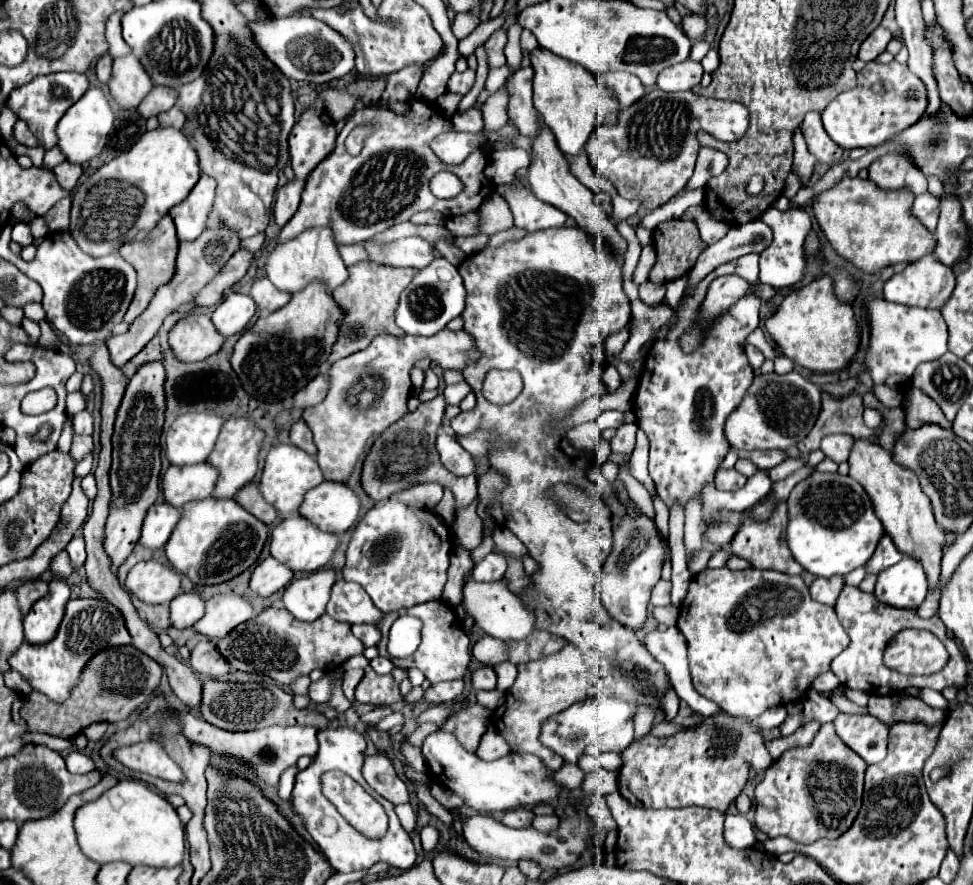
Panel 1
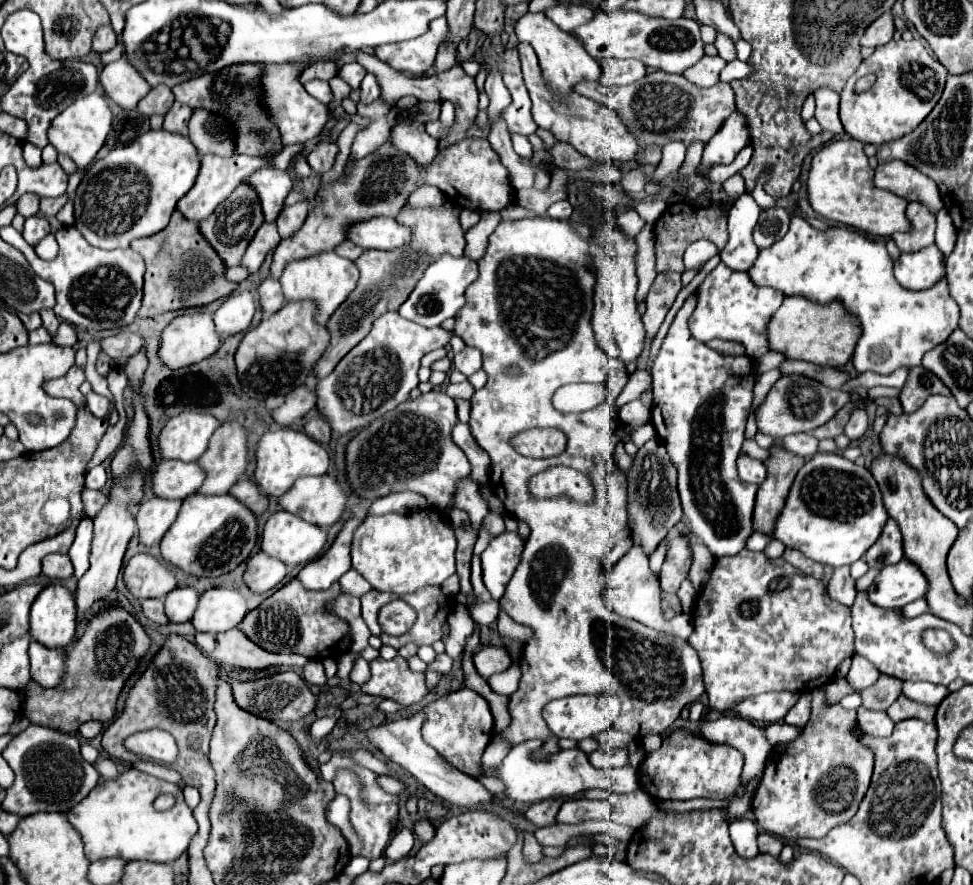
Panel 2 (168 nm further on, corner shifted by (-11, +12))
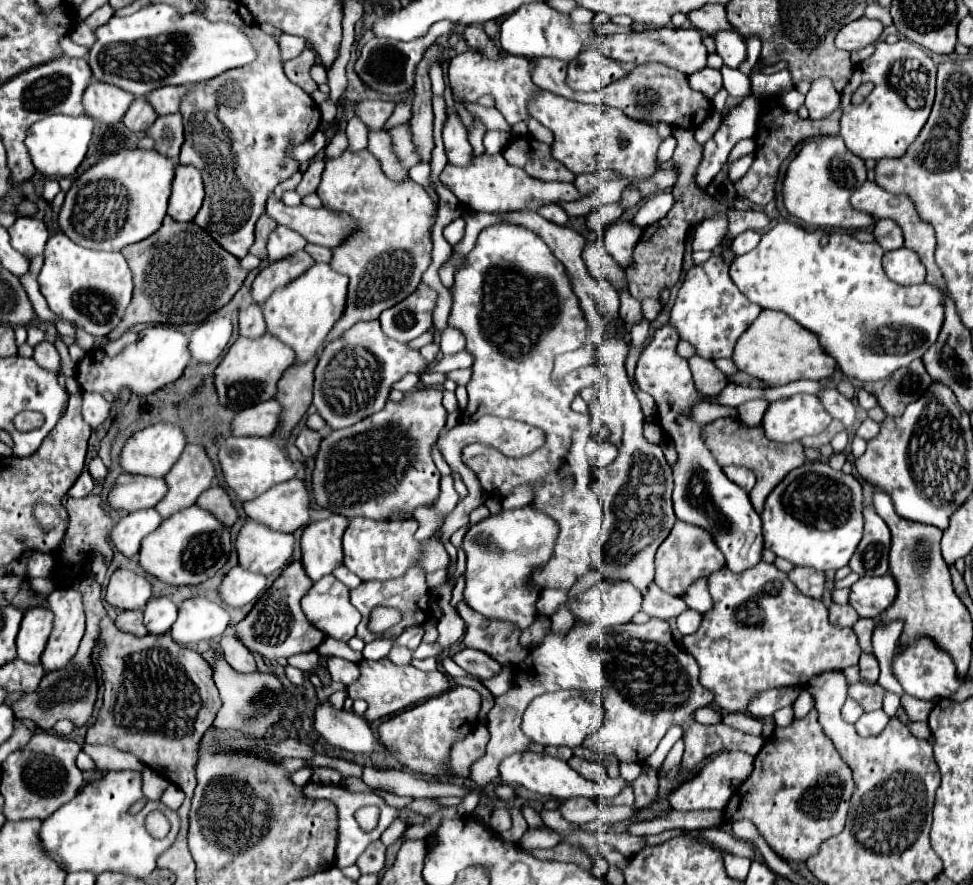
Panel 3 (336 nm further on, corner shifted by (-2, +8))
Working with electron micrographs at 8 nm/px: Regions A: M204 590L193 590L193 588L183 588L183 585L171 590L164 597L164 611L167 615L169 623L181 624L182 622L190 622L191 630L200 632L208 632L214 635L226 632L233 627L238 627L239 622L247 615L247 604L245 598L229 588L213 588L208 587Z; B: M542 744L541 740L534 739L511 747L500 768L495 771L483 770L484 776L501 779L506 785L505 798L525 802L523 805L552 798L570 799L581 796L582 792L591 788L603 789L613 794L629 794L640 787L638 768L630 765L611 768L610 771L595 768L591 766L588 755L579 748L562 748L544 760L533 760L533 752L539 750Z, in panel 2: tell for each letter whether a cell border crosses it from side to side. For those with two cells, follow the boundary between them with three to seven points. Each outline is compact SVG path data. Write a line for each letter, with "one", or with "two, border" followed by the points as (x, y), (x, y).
A: two, border (201, 590), (196, 606), (190, 621)
B: one

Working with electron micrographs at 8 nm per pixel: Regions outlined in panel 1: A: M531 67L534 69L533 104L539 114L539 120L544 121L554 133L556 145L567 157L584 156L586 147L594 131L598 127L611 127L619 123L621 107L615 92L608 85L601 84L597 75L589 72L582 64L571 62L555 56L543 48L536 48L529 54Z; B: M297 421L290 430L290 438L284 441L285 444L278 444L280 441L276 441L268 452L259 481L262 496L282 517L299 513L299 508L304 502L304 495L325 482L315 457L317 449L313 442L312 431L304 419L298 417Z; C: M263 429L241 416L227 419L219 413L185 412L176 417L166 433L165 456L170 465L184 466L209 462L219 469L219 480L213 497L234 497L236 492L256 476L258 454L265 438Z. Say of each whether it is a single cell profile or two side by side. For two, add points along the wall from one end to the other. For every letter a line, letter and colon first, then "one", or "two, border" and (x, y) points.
A: one
B: two, border (287, 441), (301, 448), (314, 456)
C: two, border (226, 419), (215, 439), (215, 444), (210, 454), (206, 458), (207, 460)

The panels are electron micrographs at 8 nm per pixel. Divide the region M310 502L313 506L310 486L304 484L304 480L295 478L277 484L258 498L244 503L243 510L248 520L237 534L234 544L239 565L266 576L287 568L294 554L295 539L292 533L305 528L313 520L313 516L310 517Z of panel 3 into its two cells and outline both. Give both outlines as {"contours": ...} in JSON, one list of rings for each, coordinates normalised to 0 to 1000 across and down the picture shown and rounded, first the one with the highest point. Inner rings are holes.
{"contours":[[[[303,540],[285,547],[265,563],[251,568],[250,576],[256,588],[271,592],[279,599],[301,602],[322,588],[319,567],[322,572],[319,549]]],[[[254,588],[244,603],[240,619],[246,638],[267,649],[295,642],[302,626],[300,602],[287,601],[261,588]]]]}

